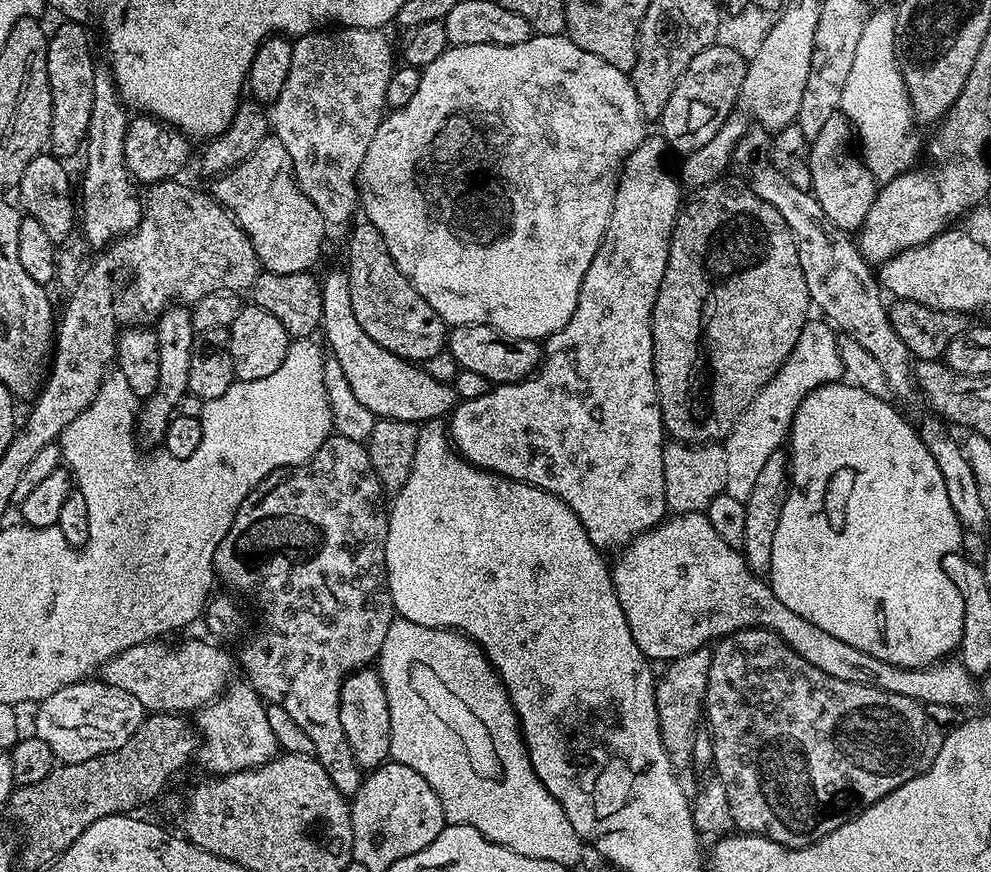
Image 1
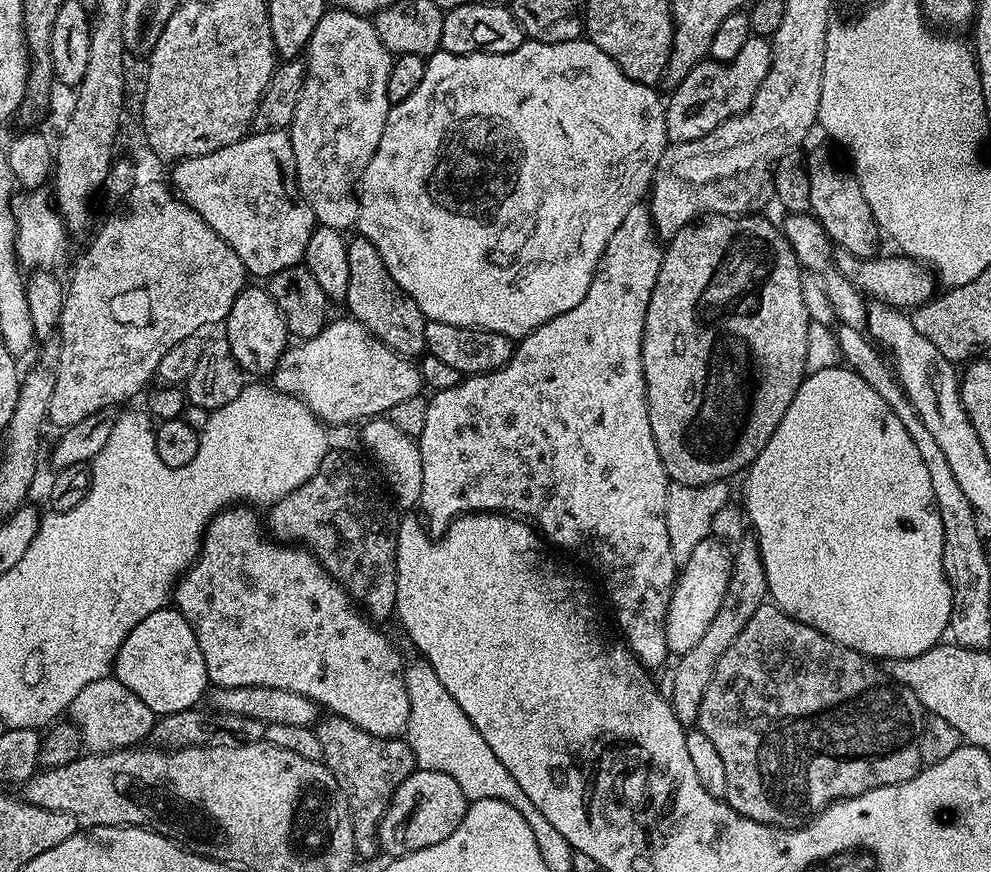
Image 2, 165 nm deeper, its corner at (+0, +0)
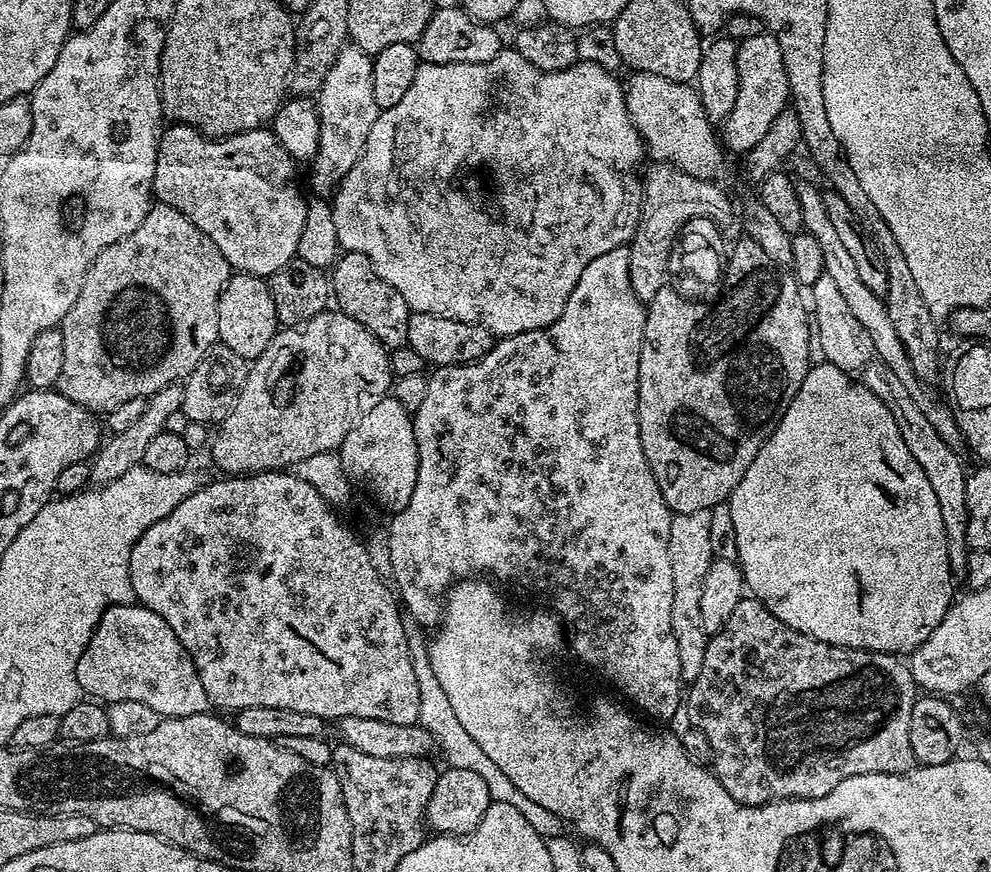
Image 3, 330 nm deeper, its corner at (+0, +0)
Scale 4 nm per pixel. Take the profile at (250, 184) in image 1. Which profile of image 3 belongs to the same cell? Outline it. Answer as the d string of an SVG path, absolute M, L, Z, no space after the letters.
M172 122L160 136L152 191L159 203L168 204L190 218L190 222L194 222L194 226L198 226L198 230L222 250L222 258L226 258L237 273L267 278L297 259L298 238L302 238L308 200L300 193L296 168L297 161L267 127L223 138L209 138L189 124Z

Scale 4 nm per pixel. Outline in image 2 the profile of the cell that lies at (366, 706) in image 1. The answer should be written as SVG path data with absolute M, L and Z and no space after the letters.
M229 506L219 512L216 517L208 524L207 530L204 531L204 538L200 541L200 554L193 560L191 566L188 567L187 572L176 581L174 585L174 604L175 607L186 618L186 622L190 622L190 630L194 630L194 638L198 638L198 650L202 650L202 662L206 662L206 674L209 681L218 688L237 688L238 686L270 686L274 690L294 690L294 694L302 694L306 698L313 700L321 709L327 710L331 715L341 716L350 722L354 722L354 726L358 726L362 730L366 730L366 734L374 734L378 738L390 738L395 740L403 737L408 730L408 723L410 722L410 698L406 694L406 682L404 681L404 669L406 667L405 661L400 661L400 656L396 653L394 645L388 641L388 636L384 632L379 632L377 625L359 607L354 606L354 601L347 592L344 591L343 586L332 576L324 571L321 564L316 561L315 556L303 546L281 546L275 539L269 538L262 531L262 520L255 516L253 509L248 506Z

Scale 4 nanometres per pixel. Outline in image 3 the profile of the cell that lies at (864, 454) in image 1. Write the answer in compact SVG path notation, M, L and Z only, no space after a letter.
M830 363L809 367L806 378L794 394L794 402L786 406L786 414L778 422L778 426L768 435L768 440L760 447L754 462L750 462L750 470L742 474L742 482L727 499L730 515L734 518L734 534L738 542L738 563L744 575L747 591L755 599L760 600L786 626L798 630L815 640L821 640L834 646L861 648L871 652L890 652L893 654L910 654L930 634L934 634L934 626L942 622L948 607L954 603L952 596L952 579L954 573L948 561L948 539L942 522L942 514L938 510L938 498L930 486L922 466L918 466L918 458L910 454L906 442L902 442L902 433L898 430L898 422L894 422L894 414L866 386L851 380L842 370Z

